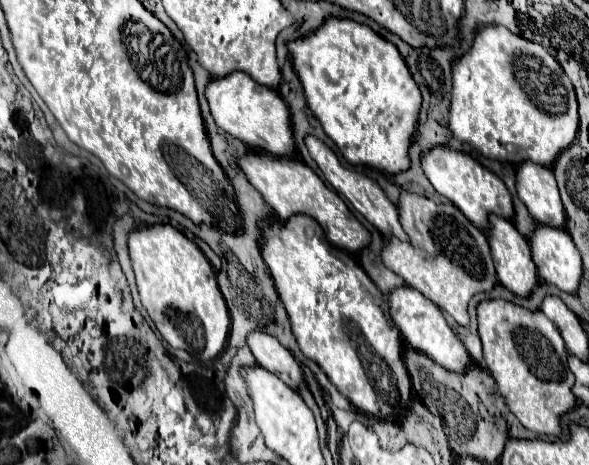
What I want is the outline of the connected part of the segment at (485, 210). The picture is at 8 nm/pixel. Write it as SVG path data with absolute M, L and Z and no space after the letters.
M438 146L438 148L424 152L422 168L424 168L424 174L428 176L428 180L432 182L432 186L436 188L436 192L446 196L456 208L460 208L462 214L468 220L472 220L474 226L478 226L480 230L488 230L490 214L496 214L496 216L502 216L508 220L514 216L512 198L510 198L510 192L504 186L504 182L496 174L492 174L488 168L478 164L474 158L470 158L468 154L446 148L446 146Z

